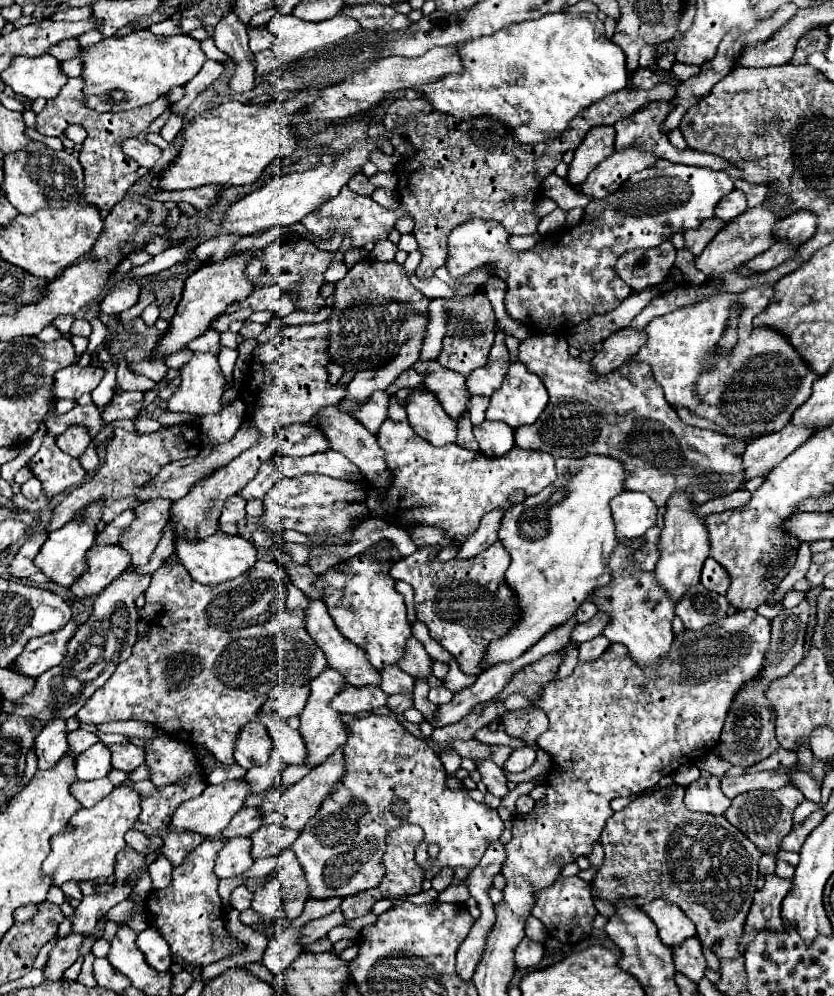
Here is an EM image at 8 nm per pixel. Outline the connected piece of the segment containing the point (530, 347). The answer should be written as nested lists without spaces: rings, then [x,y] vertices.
[[[559,334],[529,336],[519,346],[519,360],[525,362],[525,366],[543,380],[549,392],[549,404],[545,412],[539,416],[537,424],[515,430],[515,446],[543,450],[555,458],[563,456],[577,458],[587,454],[613,456],[625,464],[627,470],[625,490],[645,492],[659,508],[665,506],[671,494],[675,492],[689,492],[693,504],[703,504],[705,498],[707,500],[721,498],[741,488],[741,482],[745,480],[741,464],[745,440],[733,440],[731,436],[713,430],[683,424],[675,408],[669,408],[667,400],[663,398],[663,390],[653,380],[647,364],[633,364],[631,374],[627,378],[621,376],[617,370],[611,372],[609,376],[595,376],[591,374],[589,364],[567,354],[567,340],[565,336]]]

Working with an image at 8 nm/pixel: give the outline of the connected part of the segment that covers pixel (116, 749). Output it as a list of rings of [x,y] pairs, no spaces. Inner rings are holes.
[[[113,744],[111,750],[113,750],[113,768],[117,768],[117,770],[131,772],[145,762],[145,750],[141,746]]]

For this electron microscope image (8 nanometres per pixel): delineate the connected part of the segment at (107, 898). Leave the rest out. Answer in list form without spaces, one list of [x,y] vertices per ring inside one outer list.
[[[129,884],[119,888],[115,886],[111,892],[107,894],[93,894],[93,896],[85,896],[81,900],[81,904],[75,908],[73,914],[73,932],[81,932],[81,934],[93,934],[95,930],[95,922],[101,914],[109,912],[115,904],[119,904],[121,900],[125,900],[129,896]]]

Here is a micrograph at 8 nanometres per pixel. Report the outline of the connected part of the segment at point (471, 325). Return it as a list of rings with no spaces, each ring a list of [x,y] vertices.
[[[484,291],[473,296],[465,296],[463,300],[445,298],[447,302],[447,334],[443,338],[443,350],[437,362],[453,372],[469,376],[475,368],[481,368],[489,360],[489,350],[493,346],[493,328],[495,328],[495,314],[491,302],[487,300]]]

